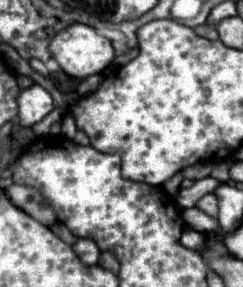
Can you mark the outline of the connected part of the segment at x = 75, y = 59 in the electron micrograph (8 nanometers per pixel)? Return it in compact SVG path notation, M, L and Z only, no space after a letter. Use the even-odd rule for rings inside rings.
M72 24L72 26L60 30L50 40L50 54L68 76L78 78L78 80L84 80L84 78L88 78L92 74L104 72L114 60L112 42L108 38L104 38L104 36L98 36L96 30L92 26L86 26L86 24Z

